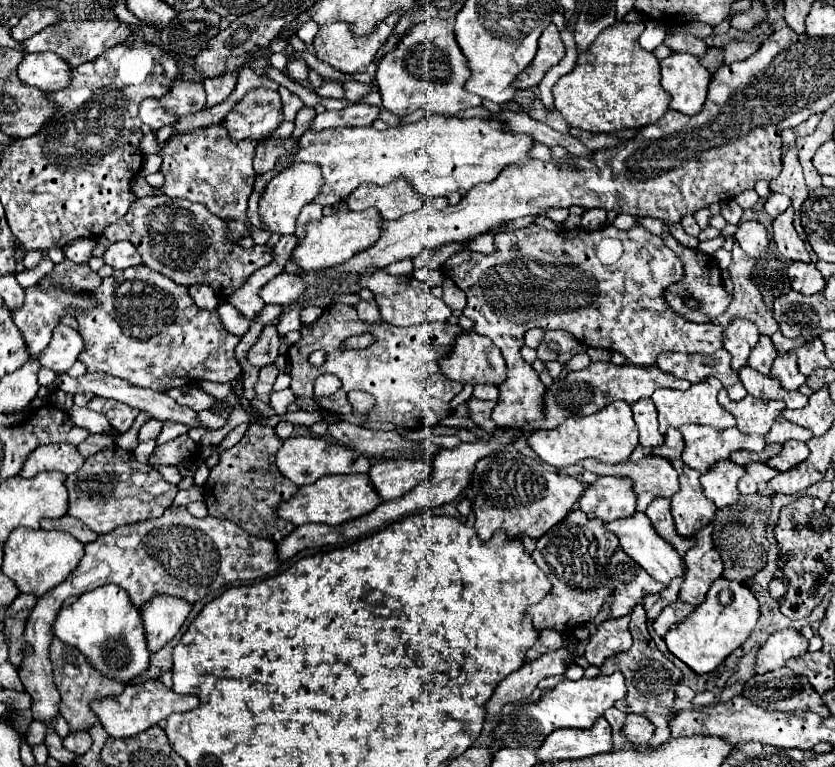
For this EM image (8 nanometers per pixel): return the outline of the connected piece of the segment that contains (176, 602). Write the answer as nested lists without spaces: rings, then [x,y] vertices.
[[[158,594],[158,598],[150,598],[150,602],[142,606],[148,650],[156,652],[166,642],[170,642],[180,632],[190,610],[192,604],[182,602],[180,598],[166,598],[166,594]]]

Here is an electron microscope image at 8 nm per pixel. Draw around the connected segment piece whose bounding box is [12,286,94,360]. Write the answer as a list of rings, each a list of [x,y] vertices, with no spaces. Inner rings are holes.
[[[42,286],[26,288],[24,304],[22,304],[20,310],[16,310],[12,314],[12,320],[14,320],[14,324],[18,326],[18,330],[24,336],[30,360],[38,360],[40,354],[42,354],[42,350],[46,350],[46,346],[50,344],[50,338],[52,338],[52,328],[60,322],[60,316],[66,314],[66,306],[92,308],[94,302],[88,300],[88,298],[82,298],[76,292],[68,292],[68,290],[60,290],[60,288],[52,288],[52,286],[46,286],[46,288],[42,288]],[[44,290],[52,290],[52,292],[44,292]]]

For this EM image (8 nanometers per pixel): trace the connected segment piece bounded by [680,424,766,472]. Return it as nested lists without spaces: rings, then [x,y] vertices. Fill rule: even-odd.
[[[686,424],[680,426],[680,432],[686,442],[682,462],[700,472],[706,472],[714,462],[728,458],[732,450],[760,452],[766,446],[760,434],[742,434],[736,428],[716,430],[710,426]]]

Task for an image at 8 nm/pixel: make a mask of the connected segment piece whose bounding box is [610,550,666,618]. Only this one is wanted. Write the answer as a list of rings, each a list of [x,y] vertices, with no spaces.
[[[616,550],[610,558],[610,580],[614,582],[610,612],[612,618],[620,618],[630,614],[630,610],[642,602],[646,594],[662,592],[666,586],[654,582],[642,566],[638,566],[630,556],[622,550]]]

